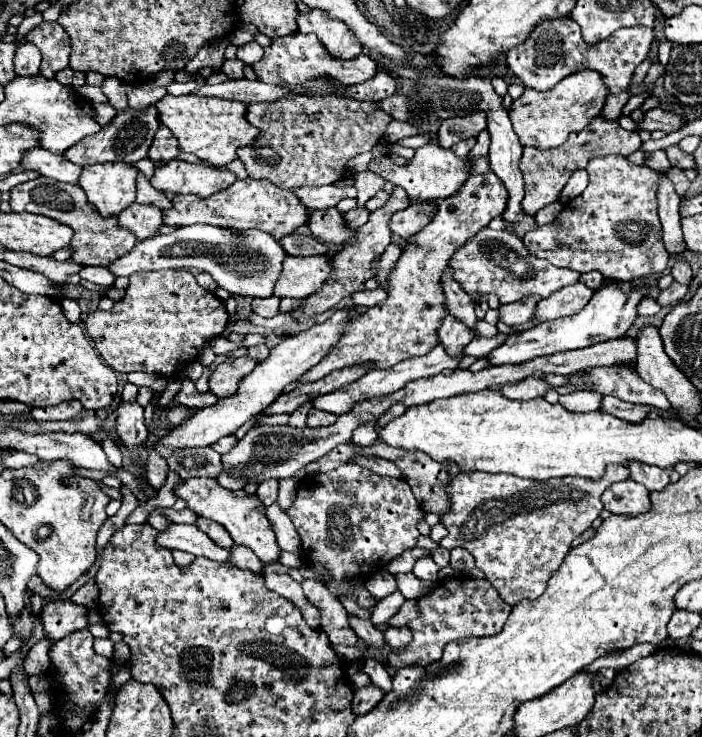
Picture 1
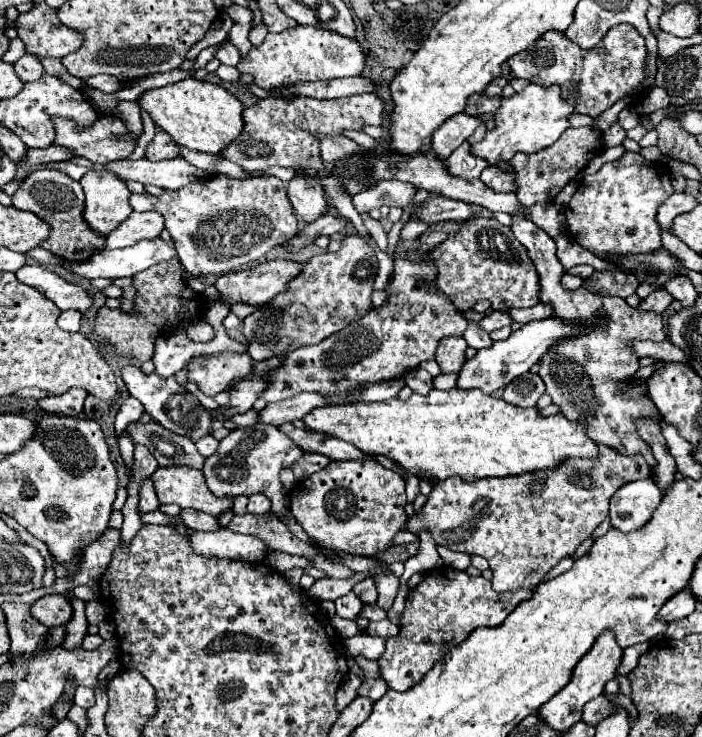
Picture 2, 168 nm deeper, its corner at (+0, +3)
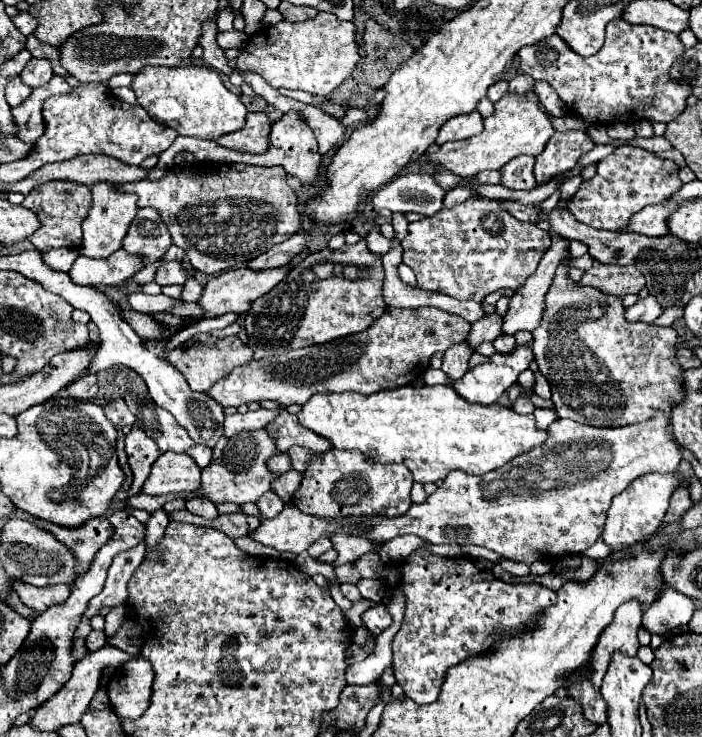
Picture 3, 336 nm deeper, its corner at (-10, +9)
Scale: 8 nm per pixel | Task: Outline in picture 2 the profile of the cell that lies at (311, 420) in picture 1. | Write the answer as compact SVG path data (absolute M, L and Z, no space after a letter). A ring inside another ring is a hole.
M431 389L427 395L413 393L407 401L389 399L385 403L347 403L347 405L331 405L331 407L315 407L303 417L305 429L313 433L323 433L329 437L337 437L341 441L353 443L365 455L385 455L399 463L407 473L423 479L443 481L451 475L459 475L465 481L475 481L483 477L505 477L505 475L521 475L521 471L537 471L555 467L561 459L567 457L597 457L597 445L585 435L585 427L581 423L573 423L565 419L565 415L557 413L551 417L541 417L539 409L521 409L503 399L495 399L491 395L481 395L481 391L437 391Z

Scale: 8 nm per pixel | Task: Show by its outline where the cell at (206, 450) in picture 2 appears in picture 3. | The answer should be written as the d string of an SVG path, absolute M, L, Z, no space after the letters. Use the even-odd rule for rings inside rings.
M195 445L193 449L187 451L187 455L191 455L199 467L207 467L209 461L213 459L213 449L209 449L207 445Z

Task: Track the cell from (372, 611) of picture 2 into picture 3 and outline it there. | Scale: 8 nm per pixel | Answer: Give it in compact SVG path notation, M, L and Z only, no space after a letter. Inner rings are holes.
M361 599L359 603L355 603L347 613L345 613L345 619L349 619L349 623L353 625L353 627L361 627L363 625L363 613L367 611L367 609L371 609L371 605L377 605L375 601L367 601L367 599Z

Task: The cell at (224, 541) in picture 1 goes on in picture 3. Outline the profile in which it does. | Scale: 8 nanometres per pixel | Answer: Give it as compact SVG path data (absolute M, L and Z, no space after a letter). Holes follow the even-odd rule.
M199 497L189 499L189 501L187 501L187 509L189 509L193 515L205 517L205 519L215 519L215 517L219 517L215 503L211 503L211 501L207 501L207 499L199 499Z

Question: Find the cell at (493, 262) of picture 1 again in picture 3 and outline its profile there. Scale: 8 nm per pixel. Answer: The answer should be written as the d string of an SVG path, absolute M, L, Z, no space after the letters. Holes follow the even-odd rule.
M475 195L453 209L441 209L433 217L423 217L421 221L409 223L409 235L403 239L401 245L403 263L407 263L415 271L419 289L445 293L459 301L483 301L487 293L499 289L519 289L519 285L523 285L523 281L527 281L527 277L535 273L539 261L543 259L543 253L551 245L551 235L531 223L517 221L499 207L497 199Z

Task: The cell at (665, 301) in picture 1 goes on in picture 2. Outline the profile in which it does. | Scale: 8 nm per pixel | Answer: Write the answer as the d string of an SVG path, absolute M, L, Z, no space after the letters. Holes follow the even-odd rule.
M657 289L657 291L649 293L645 299L641 299L637 309L653 311L653 313L663 313L671 305L671 301L673 301L673 297L665 289Z

